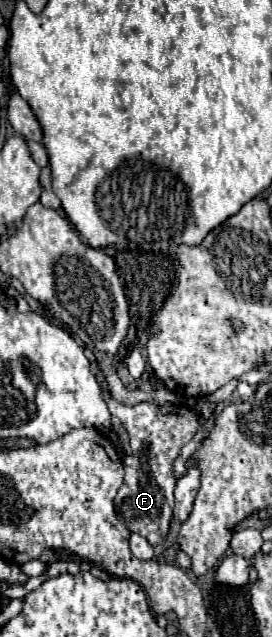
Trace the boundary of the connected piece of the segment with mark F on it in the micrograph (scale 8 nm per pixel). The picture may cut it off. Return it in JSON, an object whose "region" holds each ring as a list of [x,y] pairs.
{"region":[[[110,398],[107,401],[109,412],[121,420],[129,434],[131,454],[125,456],[125,480],[119,488],[113,504],[119,520],[131,530],[149,540],[149,544],[157,546],[169,532],[169,524],[173,518],[173,488],[175,488],[175,472],[173,462],[179,456],[181,448],[193,438],[199,426],[199,416],[195,410],[177,404],[157,406],[151,402],[139,402],[133,406],[125,406]]]}

